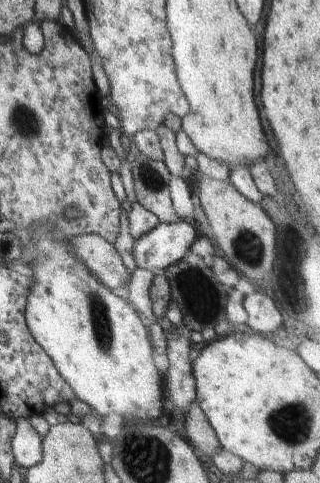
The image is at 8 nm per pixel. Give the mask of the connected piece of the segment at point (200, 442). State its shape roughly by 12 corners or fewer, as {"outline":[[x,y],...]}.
{"outline":[[196,400],[186,413],[185,435],[197,457],[222,448]]}

